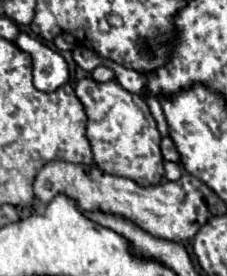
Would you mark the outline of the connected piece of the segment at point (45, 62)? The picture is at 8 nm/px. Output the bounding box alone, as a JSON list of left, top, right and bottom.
[16,32,68,92]

